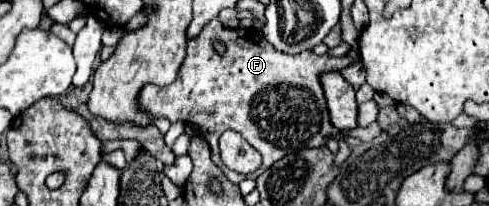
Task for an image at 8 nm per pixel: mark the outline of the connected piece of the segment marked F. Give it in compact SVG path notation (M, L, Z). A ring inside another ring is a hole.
M214 17L212 21L208 21L204 25L204 29L200 31L200 35L196 35L194 39L188 41L188 53L186 59L180 67L180 73L176 77L176 81L168 87L156 87L156 85L146 85L146 89L142 89L142 109L146 109L146 113L150 113L154 119L156 117L166 117L172 123L176 121L184 121L190 125L198 125L200 135L206 137L206 141L212 147L212 161L222 169L222 173L232 181L232 183L240 183L244 177L236 171L230 171L226 165L222 165L220 159L220 149L218 149L218 139L226 129L234 129L238 131L254 149L260 151L262 155L262 165L250 173L248 177L256 179L260 173L264 173L272 163L280 161L282 157L290 155L290 153L298 153L302 149L314 149L314 147L322 147L326 145L326 139L336 139L336 141L346 141L350 147L360 145L358 139L354 137L346 137L342 131L338 131L332 123L330 123L330 115L328 115L328 107L326 107L326 99L324 99L324 91L322 91L322 83L320 83L320 75L330 73L330 71L342 71L344 67L356 63L354 59L350 59L348 55L344 57L330 57L330 55L316 55L310 49L308 51L300 51L296 55L288 55L282 51L276 51L260 31L256 29L222 29L220 19ZM220 39L222 43L226 43L226 53L218 55L214 53L214 41Z

